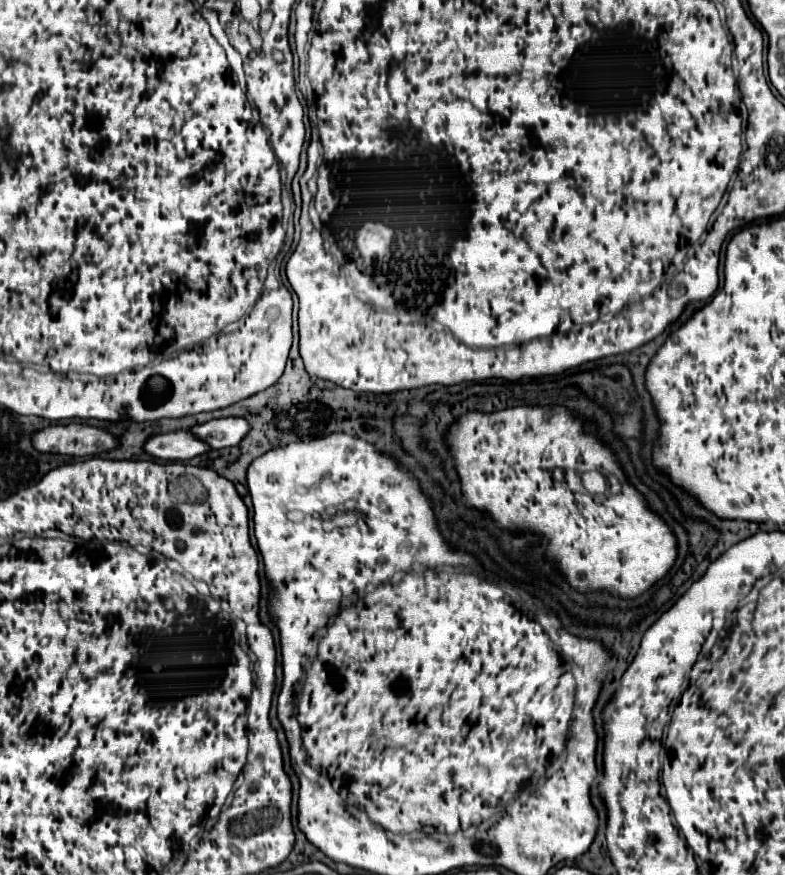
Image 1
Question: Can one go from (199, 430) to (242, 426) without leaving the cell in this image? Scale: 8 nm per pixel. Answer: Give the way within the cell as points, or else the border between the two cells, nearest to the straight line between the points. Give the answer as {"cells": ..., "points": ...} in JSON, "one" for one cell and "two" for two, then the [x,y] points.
{"cells":"one","points":[[220,427]]}

